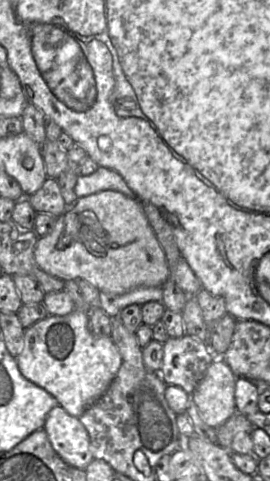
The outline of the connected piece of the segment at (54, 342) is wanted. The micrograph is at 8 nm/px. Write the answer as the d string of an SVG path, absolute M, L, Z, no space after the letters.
M75 309L68 315L48 315L25 329L23 348L17 356L21 374L51 394L71 416L80 417L108 389L123 362L111 336L96 336L89 330L89 311Z

